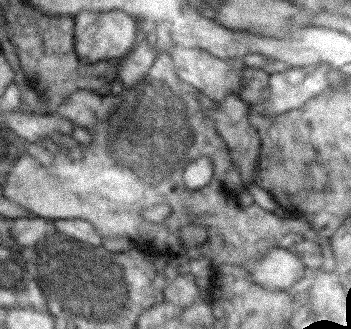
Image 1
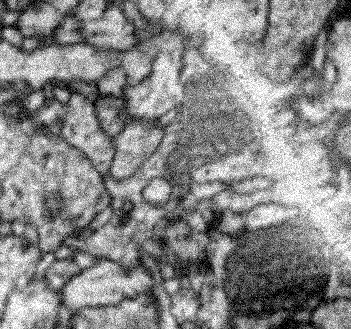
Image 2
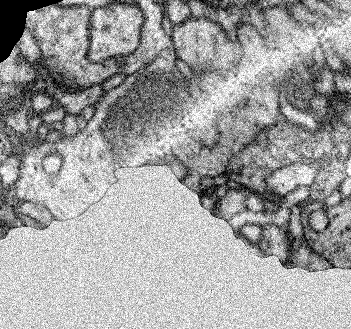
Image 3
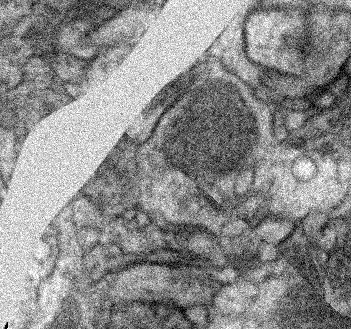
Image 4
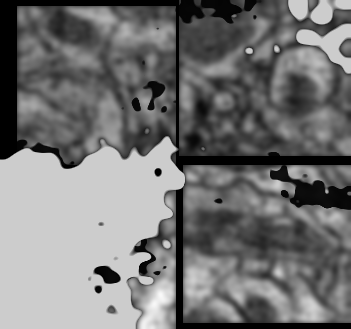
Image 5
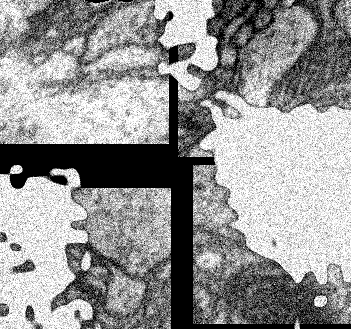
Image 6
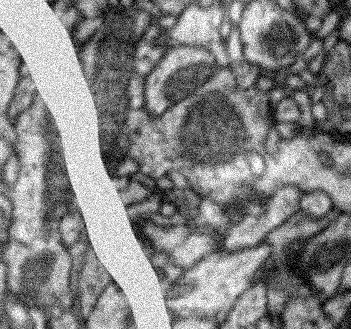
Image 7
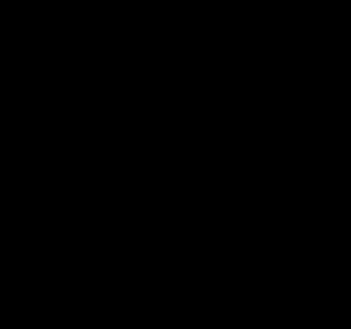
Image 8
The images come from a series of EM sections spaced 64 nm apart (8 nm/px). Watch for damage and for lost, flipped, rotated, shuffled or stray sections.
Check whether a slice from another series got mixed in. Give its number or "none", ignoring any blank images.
6

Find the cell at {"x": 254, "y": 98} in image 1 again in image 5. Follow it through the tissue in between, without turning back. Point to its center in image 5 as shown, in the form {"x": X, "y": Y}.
{"x": 260, "y": 265}

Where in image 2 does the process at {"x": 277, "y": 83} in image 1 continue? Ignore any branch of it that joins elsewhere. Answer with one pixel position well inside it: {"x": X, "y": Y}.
{"x": 79, "y": 125}

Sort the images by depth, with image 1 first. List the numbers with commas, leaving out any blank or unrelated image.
1, 2, 3, 4, 5, 7

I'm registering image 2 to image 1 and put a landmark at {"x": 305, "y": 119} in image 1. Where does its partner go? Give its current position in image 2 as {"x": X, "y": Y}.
{"x": 51, "y": 153}

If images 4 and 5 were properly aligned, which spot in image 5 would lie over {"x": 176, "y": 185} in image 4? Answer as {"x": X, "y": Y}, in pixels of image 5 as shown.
{"x": 196, "y": 289}

